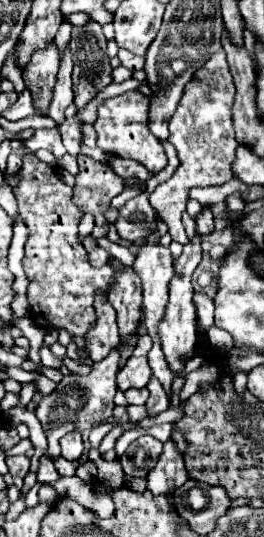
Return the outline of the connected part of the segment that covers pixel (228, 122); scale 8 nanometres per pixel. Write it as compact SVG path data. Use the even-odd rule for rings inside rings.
M218 50L206 64L194 74L194 80L184 90L178 110L170 120L170 138L168 142L174 144L178 150L180 166L168 182L158 184L158 188L150 194L150 206L158 212L160 220L168 226L168 234L172 240L186 244L188 236L180 222L182 212L186 210L188 190L194 186L220 186L234 178L232 164L236 160L236 136L232 128L232 102L234 102L234 82L228 70L226 54Z

